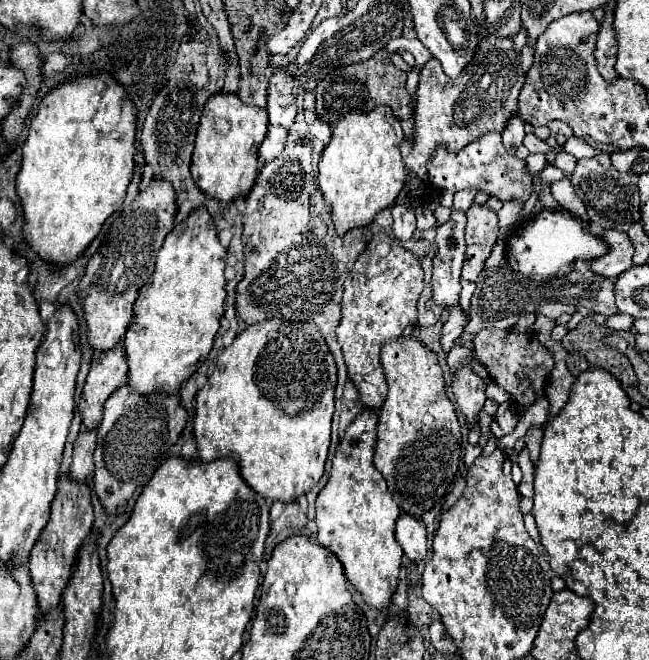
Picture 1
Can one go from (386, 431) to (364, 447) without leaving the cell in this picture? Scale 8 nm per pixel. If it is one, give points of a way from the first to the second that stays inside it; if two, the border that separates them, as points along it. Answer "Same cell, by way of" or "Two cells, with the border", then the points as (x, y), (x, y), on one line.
Two cells, with the border (378, 410), (379, 422), (377, 425), (377, 440), (373, 463), (383, 474), (389, 493), (393, 496), (393, 501), (399, 506), (400, 514)

